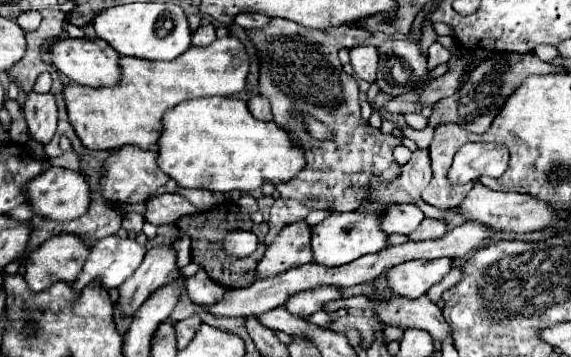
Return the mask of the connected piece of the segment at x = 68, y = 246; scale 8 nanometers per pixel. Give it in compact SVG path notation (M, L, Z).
M54 235L28 255L24 279L36 293L56 281L70 283L82 269L88 251L88 245L76 235Z

